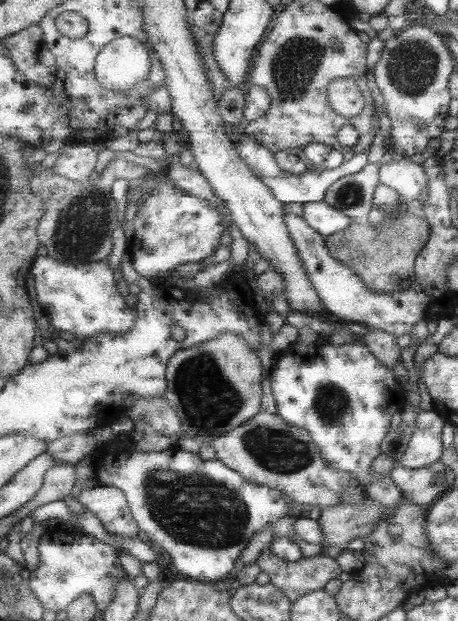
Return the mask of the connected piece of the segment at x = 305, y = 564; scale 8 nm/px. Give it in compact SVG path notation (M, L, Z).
M269 548L262 551L258 557L257 565L262 572L269 575L270 582L282 589L287 598L294 604L305 594L326 588L326 585L342 574L342 567L335 558L330 556L302 557L298 562L290 562L274 554Z

